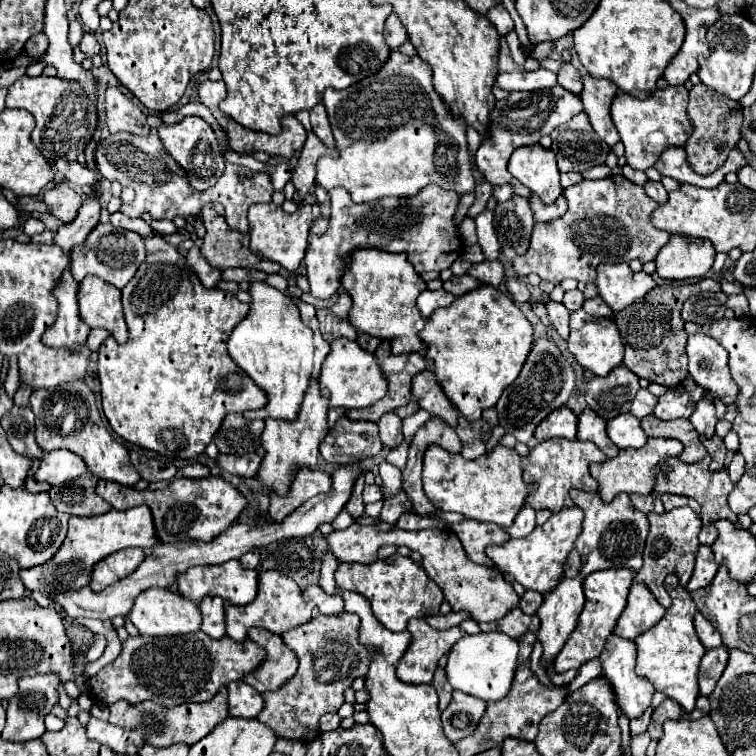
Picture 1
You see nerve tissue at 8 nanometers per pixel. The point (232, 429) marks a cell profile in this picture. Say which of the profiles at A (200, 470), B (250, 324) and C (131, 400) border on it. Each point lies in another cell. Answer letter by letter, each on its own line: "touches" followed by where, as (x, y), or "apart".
A: apart
B: touches (252, 419)
C: touches (222, 420)

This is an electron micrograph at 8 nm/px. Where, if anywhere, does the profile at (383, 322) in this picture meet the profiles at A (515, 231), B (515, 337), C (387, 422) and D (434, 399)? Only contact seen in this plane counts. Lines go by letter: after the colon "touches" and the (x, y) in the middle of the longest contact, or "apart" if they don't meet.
A: apart
B: touches (419, 335)
C: apart
D: apart

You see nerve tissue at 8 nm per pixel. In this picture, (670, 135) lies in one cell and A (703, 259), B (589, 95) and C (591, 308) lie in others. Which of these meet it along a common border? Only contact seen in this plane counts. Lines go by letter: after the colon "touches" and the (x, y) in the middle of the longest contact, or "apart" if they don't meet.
A: apart
B: touches (612, 120)
C: apart

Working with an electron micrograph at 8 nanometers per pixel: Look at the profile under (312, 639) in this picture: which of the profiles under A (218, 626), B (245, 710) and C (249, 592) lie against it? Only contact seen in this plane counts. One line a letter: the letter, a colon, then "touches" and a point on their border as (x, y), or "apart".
A: apart
B: touches (264, 705)
C: apart

